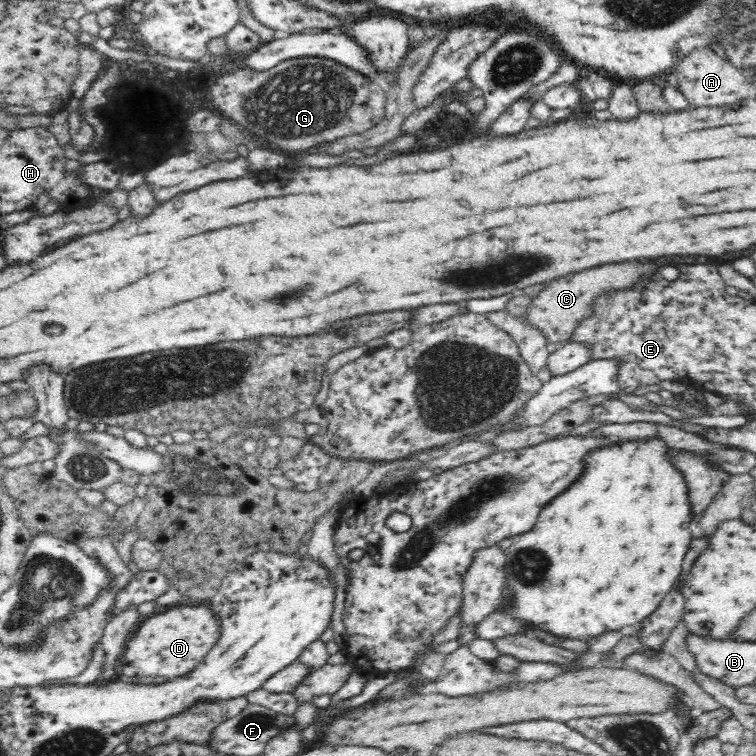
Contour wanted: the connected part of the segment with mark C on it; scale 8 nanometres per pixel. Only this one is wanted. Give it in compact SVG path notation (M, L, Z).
M620 262L620 264L606 264L606 266L598 266L598 268L590 268L578 274L570 274L570 276L558 277L545 284L545 287L532 299L524 321L534 327L546 337L546 341L560 345L567 342L572 336L576 324L592 314L592 300L602 294L608 292L609 289L628 288L636 282L640 282L646 276L656 274L658 266L654 262Z

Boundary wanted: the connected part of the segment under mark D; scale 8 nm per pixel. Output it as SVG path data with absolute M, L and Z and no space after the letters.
M206 602L180 604L160 609L142 623L126 642L124 654L117 663L117 679L166 676L178 678L202 662L208 650L220 638L220 624Z

